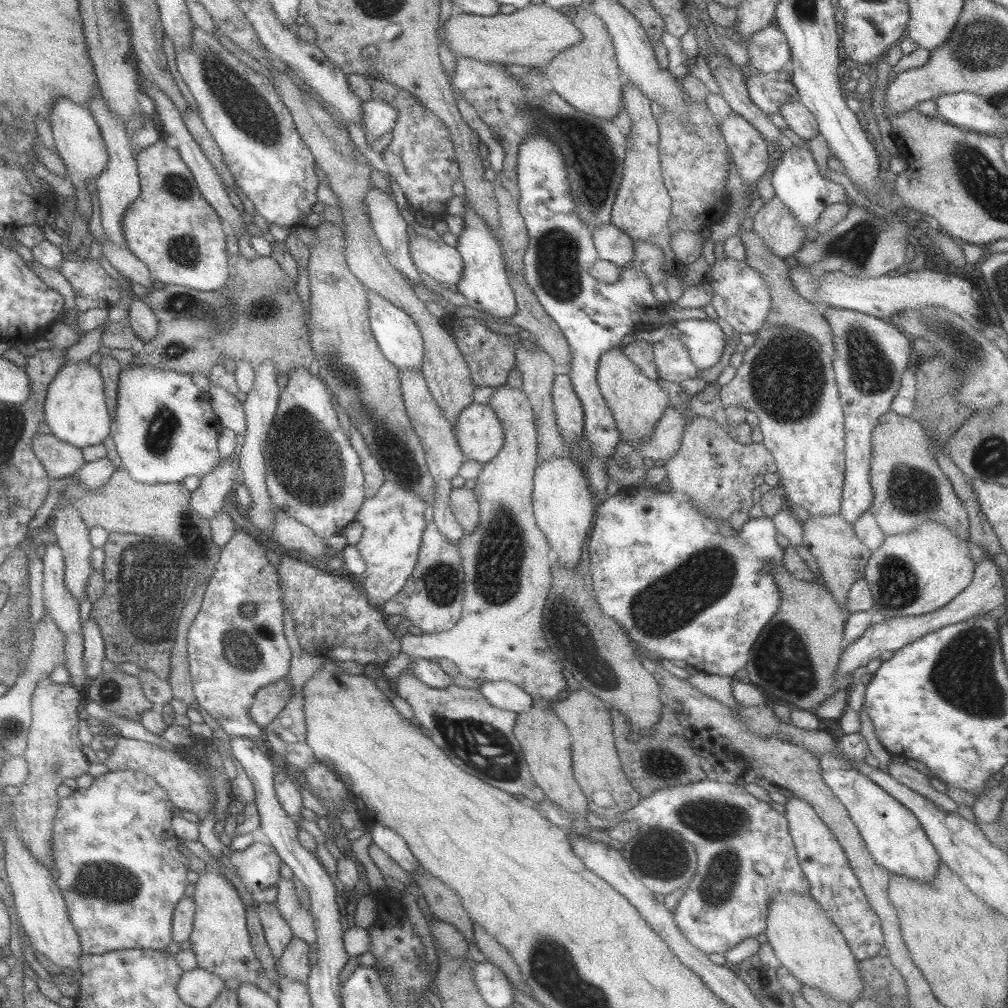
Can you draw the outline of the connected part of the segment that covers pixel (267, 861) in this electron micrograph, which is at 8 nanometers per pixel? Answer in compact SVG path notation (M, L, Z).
M257 842L246 850L231 851L229 860L236 868L247 890L255 896L269 885L276 885L280 876L283 860L274 847Z

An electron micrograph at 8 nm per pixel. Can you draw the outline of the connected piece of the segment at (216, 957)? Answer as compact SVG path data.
M208 867L204 873L199 874L199 879L195 883L193 899L195 900L196 911L189 941L191 951L197 960L197 967L203 968L224 980L235 978L240 985L253 984L266 993L274 993L273 980L265 971L262 961L258 960L258 955L254 952L251 943L251 934L247 927L246 906L230 880L222 874L218 874L213 867Z

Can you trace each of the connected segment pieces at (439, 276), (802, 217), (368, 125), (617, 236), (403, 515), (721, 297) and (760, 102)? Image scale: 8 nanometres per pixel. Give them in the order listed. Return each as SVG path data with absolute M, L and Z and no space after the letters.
M410 231L409 251L411 259L418 269L418 273L427 274L438 283L445 283L452 288L455 288L458 282L460 282L460 278L464 274L463 258L456 247L444 243L440 237L438 239L431 239L428 236L422 236Z
M792 146L783 150L783 155L778 161L778 166L772 172L772 185L774 186L775 195L786 208L790 208L790 212L794 214L798 226L802 227L805 232L808 228L815 228L818 222L818 216L830 206L830 204L849 201L845 192L846 186L836 184L836 182L828 181L819 174L819 168L813 158L810 150L800 148L800 146Z
M374 98L363 101L361 109L363 131L369 142L375 142L383 134L390 132L399 115L399 112L389 102Z
M604 224L591 233L600 259L609 260L624 269L635 258L631 236L614 224Z
M384 479L379 491L371 499L366 499L357 512L355 520L362 523L363 533L360 541L355 545L367 562L366 572L360 579L371 605L380 607L388 602L397 592L402 590L408 577L414 572L423 532L427 525L424 517L425 507L426 502L419 497L418 493L413 493L412 490L397 485L397 482L392 479Z
M725 256L709 265L706 282L710 281L713 282L714 290L711 304L718 316L724 318L735 332L756 333L763 327L772 306L772 297L762 274L748 266L746 261Z
M756 71L744 72L750 100L768 114L779 113L779 106L799 100L795 85L775 79L772 74Z

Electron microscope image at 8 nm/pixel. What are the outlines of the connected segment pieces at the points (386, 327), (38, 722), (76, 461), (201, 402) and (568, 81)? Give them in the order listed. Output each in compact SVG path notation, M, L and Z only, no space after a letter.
M366 289L366 294L370 301L368 316L371 329L383 355L400 371L420 369L424 356L424 341L412 317L374 291Z
M50 678L40 679L31 701L33 724L30 727L28 746L23 754L28 764L28 779L13 797L13 814L21 841L29 846L36 860L46 868L55 868L51 847L54 818L59 809L60 797L56 789L66 779L77 779L88 773L89 761L82 753L78 735L78 706L82 702L80 691L70 684L55 684Z
M38 434L31 447L52 479L70 477L85 463L83 449L52 434Z
M127 365L120 371L110 435L116 445L121 460L121 468L126 469L136 482L146 484L182 482L186 476L212 472L221 458L218 435L223 427L211 405L207 389L198 388L191 374L173 370L162 370L152 365Z
M571 6L562 10L583 34L583 39L561 50L550 63L544 63L541 70L551 90L556 91L574 108L593 117L610 120L620 112L624 83L616 60L613 38L605 22L586 6Z

